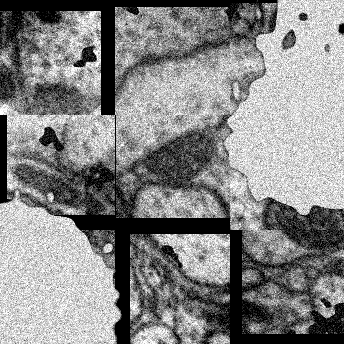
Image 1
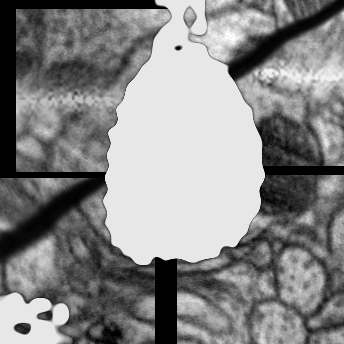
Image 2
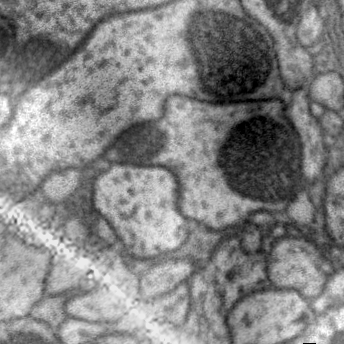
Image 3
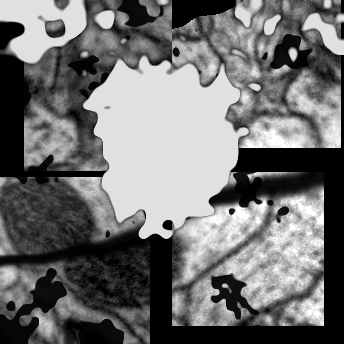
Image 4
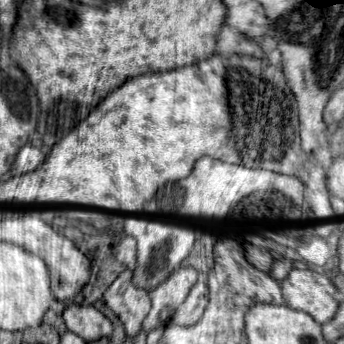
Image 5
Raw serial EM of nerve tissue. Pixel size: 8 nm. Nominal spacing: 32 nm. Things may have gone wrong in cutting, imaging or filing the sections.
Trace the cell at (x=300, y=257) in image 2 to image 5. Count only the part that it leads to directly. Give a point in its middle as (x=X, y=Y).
(x=309, y=292)

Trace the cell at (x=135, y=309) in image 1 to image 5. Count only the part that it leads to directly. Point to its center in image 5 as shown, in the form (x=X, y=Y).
(x=69, y=268)

